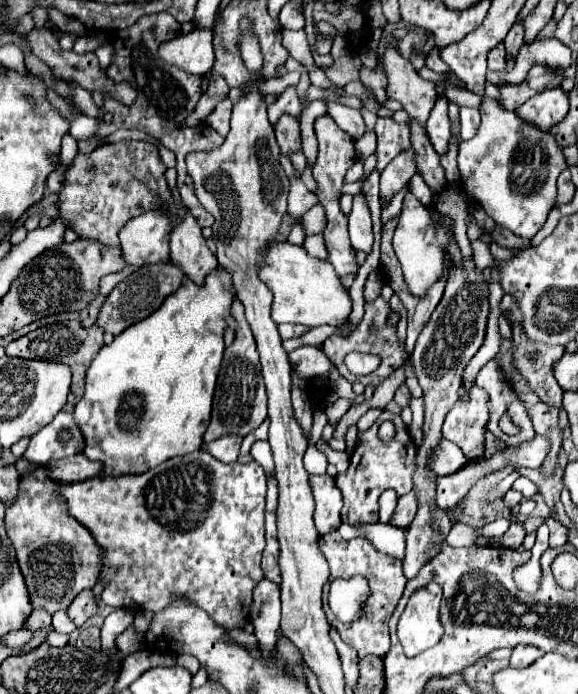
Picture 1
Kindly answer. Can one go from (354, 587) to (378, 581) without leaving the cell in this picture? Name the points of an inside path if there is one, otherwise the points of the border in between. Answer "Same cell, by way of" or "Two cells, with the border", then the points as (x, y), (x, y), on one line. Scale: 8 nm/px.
Two cells, with the border (363, 614), (364, 605), (370, 596), (369, 583), (363, 575), (356, 575), (349, 579), (333, 580), (330, 585), (330, 592), (328, 593)

